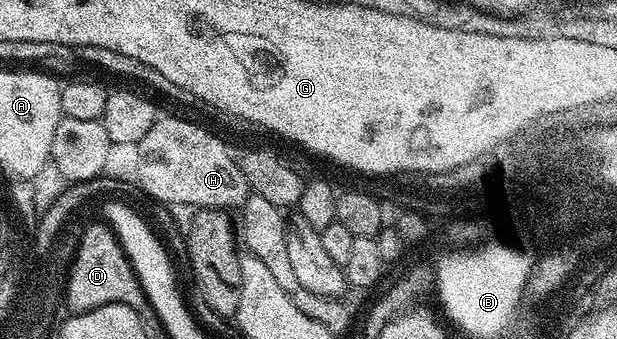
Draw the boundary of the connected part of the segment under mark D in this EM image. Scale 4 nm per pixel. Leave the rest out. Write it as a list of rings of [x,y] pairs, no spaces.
[[[101,221],[93,227],[83,228],[76,247],[75,259],[67,275],[67,287],[68,307],[72,315],[84,315],[88,311],[98,309],[103,303],[108,303],[108,299],[120,299],[120,303],[132,303],[132,307],[136,307],[136,311],[140,311],[140,315],[144,315],[144,319],[151,323],[157,319],[156,310],[148,300],[140,278],[132,268],[132,262],[128,260],[128,254],[124,252],[116,232],[107,222]]]

